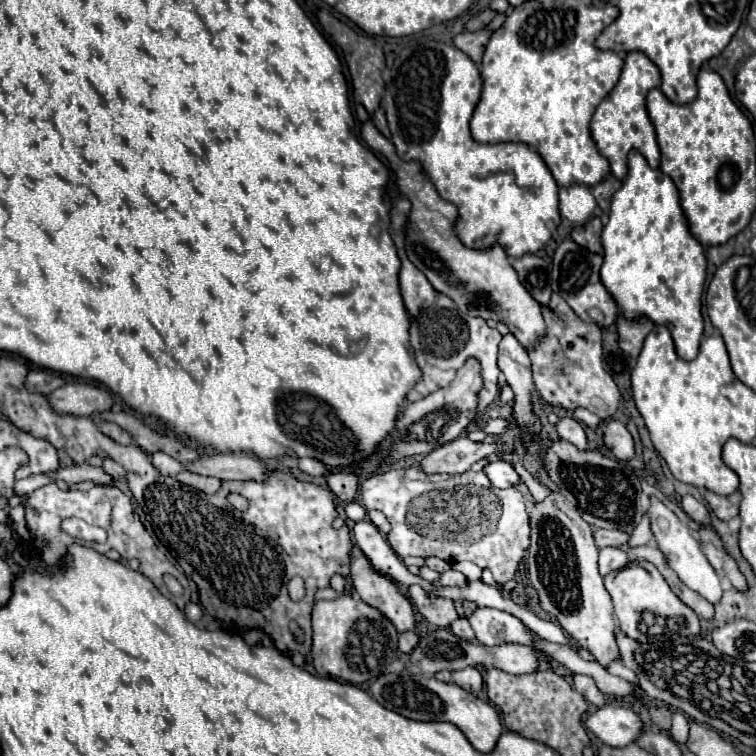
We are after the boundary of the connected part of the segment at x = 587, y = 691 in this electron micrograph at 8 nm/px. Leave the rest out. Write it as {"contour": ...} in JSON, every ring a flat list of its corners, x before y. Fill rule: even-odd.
{"contour":[[575,674,575,676,573,676,573,684,575,684,575,690,577,690,579,694,583,694,593,706,605,706,605,704,609,702,609,698,605,698,605,696,597,690,593,678]]}

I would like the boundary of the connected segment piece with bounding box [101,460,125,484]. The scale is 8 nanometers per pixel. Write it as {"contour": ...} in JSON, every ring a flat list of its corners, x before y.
{"contour":[[103,460,103,466,101,466,117,484,123,484,123,480,125,480,125,472,123,472,123,468,119,468,119,464,115,464,113,460]]}

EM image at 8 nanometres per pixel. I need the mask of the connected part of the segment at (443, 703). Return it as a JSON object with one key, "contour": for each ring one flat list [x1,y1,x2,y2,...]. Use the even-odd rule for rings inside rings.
{"contour":[[407,664,399,672,385,672,371,684,371,694,373,698,387,710,393,710,405,718,419,720,419,722,451,722,455,724,467,740,473,744,475,750,487,754,495,748,503,726,501,718,495,710,493,704,479,700,471,692,455,686,455,684,445,684,435,678,425,678,417,668,411,668]]}

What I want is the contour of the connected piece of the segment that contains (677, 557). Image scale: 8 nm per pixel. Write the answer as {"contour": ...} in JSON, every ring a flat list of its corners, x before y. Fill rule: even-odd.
{"contour":[[651,498,649,516,651,516,651,530,653,530,653,536,655,536,655,542,657,542,659,550,667,556,671,568,677,572,677,576,681,578,681,582,687,584,697,594,701,594,703,598,707,598,711,604,719,602,721,600,721,594,723,594,719,576,715,574,713,566,705,558,705,554,701,550,701,544,693,538,691,530,685,528,683,522,665,504,661,504,657,498]]}

